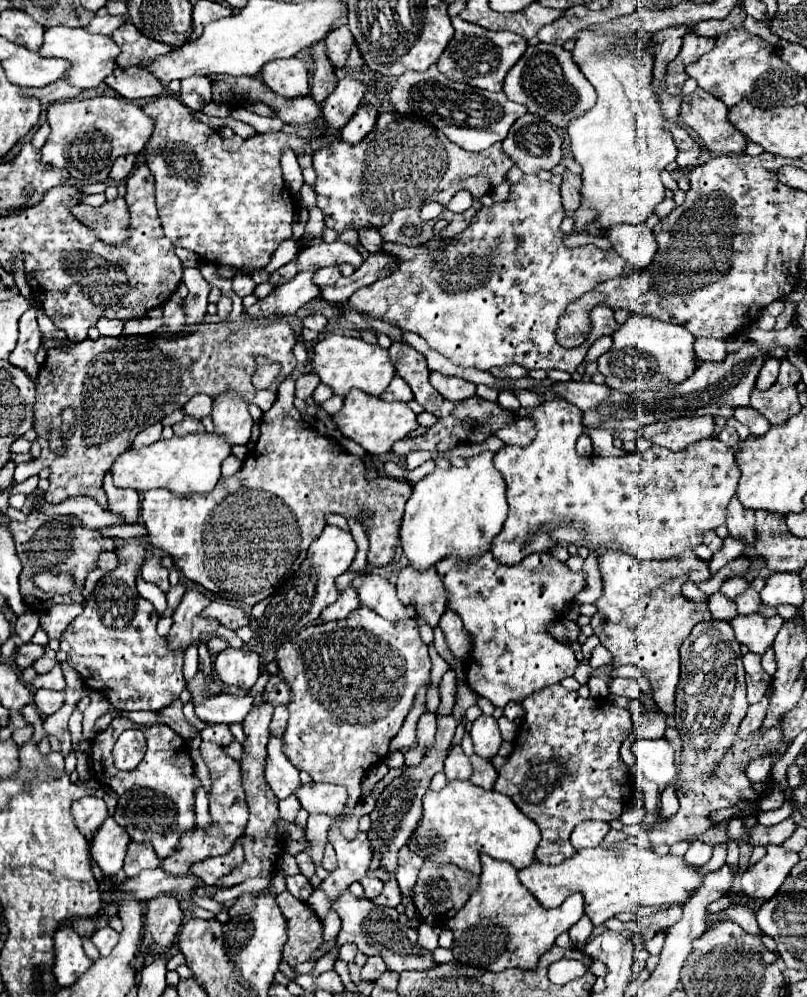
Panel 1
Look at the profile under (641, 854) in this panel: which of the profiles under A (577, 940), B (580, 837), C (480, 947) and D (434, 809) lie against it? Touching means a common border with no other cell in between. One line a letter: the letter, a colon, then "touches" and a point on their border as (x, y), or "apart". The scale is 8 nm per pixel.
A: touches (589, 919)
B: touches (587, 847)
C: touches (542, 904)
D: touches (526, 866)

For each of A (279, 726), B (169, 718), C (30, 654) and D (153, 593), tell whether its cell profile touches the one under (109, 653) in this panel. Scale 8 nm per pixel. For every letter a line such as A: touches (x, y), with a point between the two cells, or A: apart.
A: apart
B: touches (167, 705)
C: apart
D: touches (144, 597)

